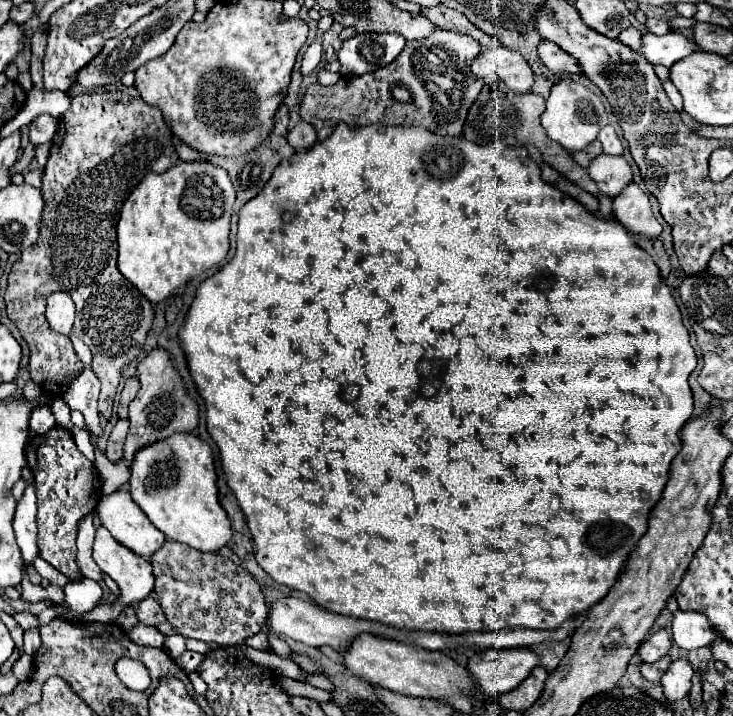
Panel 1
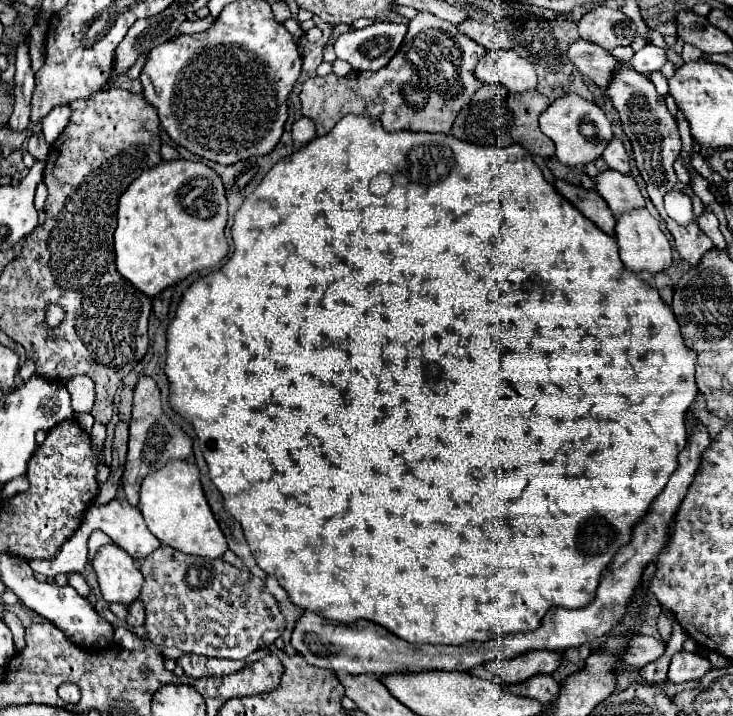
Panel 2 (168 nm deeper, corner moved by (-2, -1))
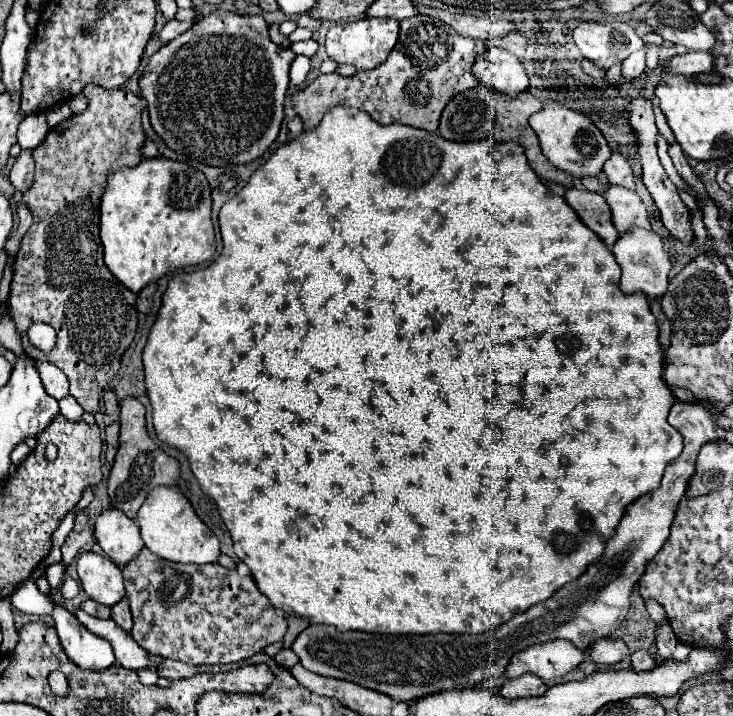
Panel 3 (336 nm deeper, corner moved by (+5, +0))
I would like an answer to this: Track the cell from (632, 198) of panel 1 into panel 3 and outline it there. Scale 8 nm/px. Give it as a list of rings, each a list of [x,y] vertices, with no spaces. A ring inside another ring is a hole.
[[[631,229],[627,237],[619,237],[613,245],[613,255],[621,267],[621,283],[619,289],[623,293],[645,293],[649,301],[661,299],[667,293],[667,275],[671,269],[669,255],[663,249],[661,237],[657,233],[647,233],[647,229]]]

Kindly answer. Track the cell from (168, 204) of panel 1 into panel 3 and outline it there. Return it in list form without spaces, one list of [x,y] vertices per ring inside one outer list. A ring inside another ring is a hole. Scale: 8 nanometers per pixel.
[[[161,155],[107,177],[99,219],[105,265],[133,293],[173,269],[205,263],[215,253],[207,179],[191,165]]]

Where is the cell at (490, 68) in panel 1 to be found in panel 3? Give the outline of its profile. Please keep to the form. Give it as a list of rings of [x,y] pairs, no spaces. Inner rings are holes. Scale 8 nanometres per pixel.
[[[487,47],[487,51],[475,61],[473,73],[481,83],[507,97],[517,97],[529,89],[529,77],[523,63],[499,47]]]

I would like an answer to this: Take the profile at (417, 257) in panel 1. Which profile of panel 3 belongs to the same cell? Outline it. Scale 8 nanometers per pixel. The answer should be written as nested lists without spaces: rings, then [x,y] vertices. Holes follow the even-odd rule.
[[[351,107],[331,109],[313,131],[303,131],[297,139],[281,145],[247,181],[247,185],[227,201],[219,211],[219,227],[223,249],[207,267],[185,275],[175,275],[163,295],[163,305],[149,331],[143,349],[145,389],[153,407],[153,427],[157,437],[169,447],[179,449],[191,465],[201,491],[217,503],[219,515],[233,539],[233,551],[249,569],[257,589],[271,601],[275,609],[299,615],[309,623],[335,625],[337,631],[365,631],[389,635],[425,635],[425,633],[485,633],[509,621],[515,613],[527,611],[531,605],[549,599],[559,587],[579,577],[605,549],[605,541],[613,535],[629,503],[659,487],[669,461],[679,457],[683,449],[681,433],[667,423],[673,395],[663,381],[663,353],[657,341],[659,327],[649,309],[647,297],[627,297],[619,293],[619,265],[603,241],[587,229],[577,213],[563,197],[551,193],[529,167],[525,149],[515,141],[483,139],[473,143],[453,143],[437,133],[403,125],[379,125],[367,113]]]

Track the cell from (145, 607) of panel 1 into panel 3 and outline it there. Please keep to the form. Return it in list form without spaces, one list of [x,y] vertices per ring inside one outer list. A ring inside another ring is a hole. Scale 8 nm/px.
[[[123,597],[117,605],[111,607],[111,619],[121,627],[125,629],[127,633],[131,631],[133,627],[133,619],[131,619],[131,611],[129,611],[129,601]]]

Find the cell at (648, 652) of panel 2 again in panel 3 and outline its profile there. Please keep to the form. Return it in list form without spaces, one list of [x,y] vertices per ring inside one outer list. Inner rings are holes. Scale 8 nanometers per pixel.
[[[597,639],[589,645],[589,657],[597,665],[615,665],[623,661],[623,657],[629,653],[627,645],[621,639]]]

